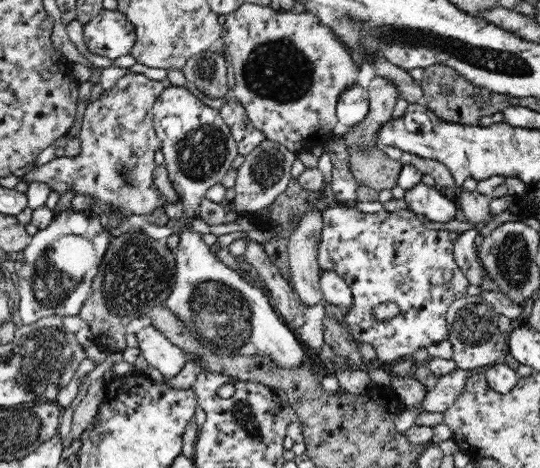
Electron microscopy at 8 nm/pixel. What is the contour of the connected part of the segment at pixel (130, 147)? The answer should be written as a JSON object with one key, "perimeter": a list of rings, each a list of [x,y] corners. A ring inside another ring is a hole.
{"perimeter":[[[130,73],[123,75],[116,84],[104,90],[100,97],[89,103],[82,118],[82,126],[78,133],[80,138],[80,154],[75,156],[54,157],[52,160],[38,165],[35,170],[28,172],[22,178],[26,182],[40,181],[48,184],[52,191],[61,197],[67,192],[76,195],[86,195],[94,199],[97,206],[108,205],[108,214],[103,215],[106,227],[116,228],[132,214],[152,214],[156,209],[164,210],[168,202],[154,185],[152,172],[156,168],[155,152],[160,148],[160,141],[153,125],[152,107],[158,96],[165,89],[158,80],[152,80],[143,73]]]}

